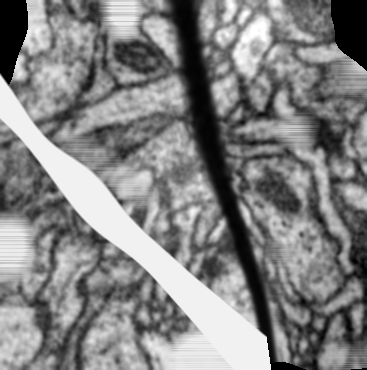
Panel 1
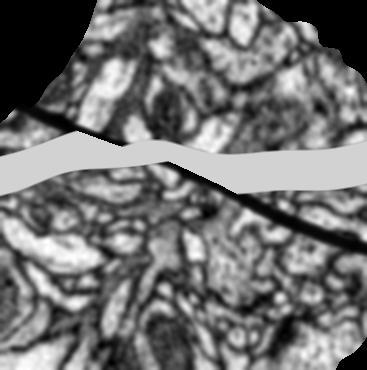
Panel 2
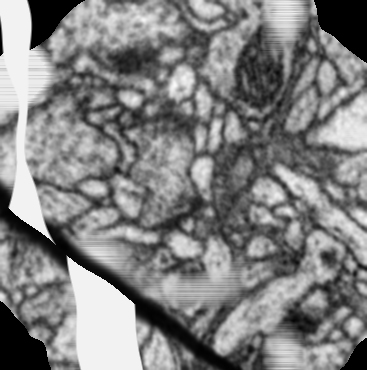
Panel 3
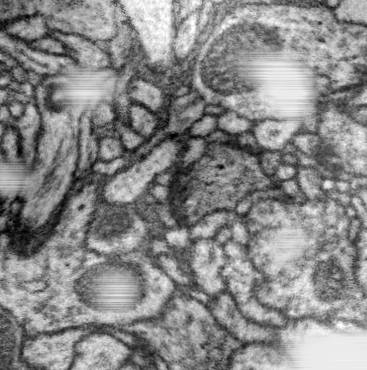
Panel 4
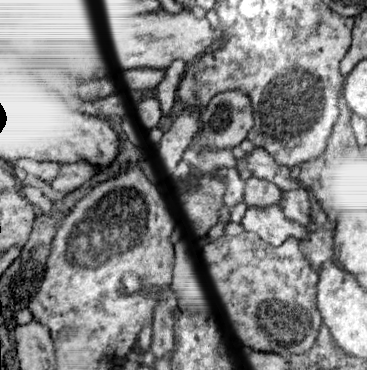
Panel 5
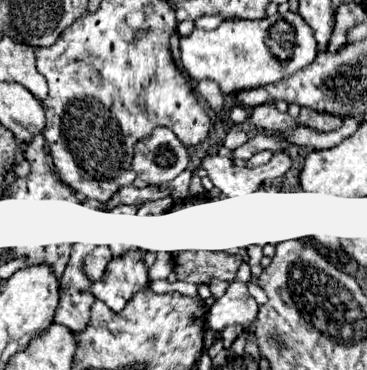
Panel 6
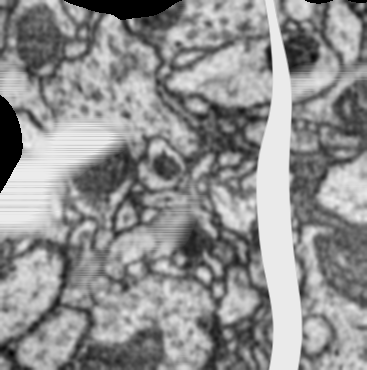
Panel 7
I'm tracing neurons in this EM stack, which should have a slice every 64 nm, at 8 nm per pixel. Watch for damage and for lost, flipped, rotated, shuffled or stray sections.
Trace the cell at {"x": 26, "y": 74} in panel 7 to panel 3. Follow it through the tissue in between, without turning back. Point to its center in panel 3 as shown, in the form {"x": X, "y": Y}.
{"x": 159, "y": 356}

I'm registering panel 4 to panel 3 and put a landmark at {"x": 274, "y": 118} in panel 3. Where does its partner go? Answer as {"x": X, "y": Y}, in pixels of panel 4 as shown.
{"x": 189, "y": 72}

